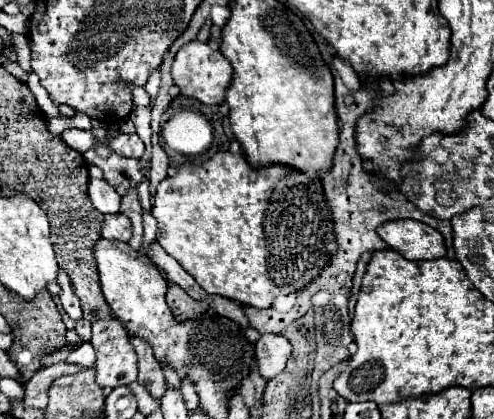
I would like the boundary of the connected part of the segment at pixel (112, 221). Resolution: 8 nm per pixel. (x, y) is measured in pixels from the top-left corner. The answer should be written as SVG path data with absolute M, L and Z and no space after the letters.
M124 213L104 215L102 237L104 237L104 239L130 241L130 237L132 237L132 225L130 225L130 219L128 219Z

